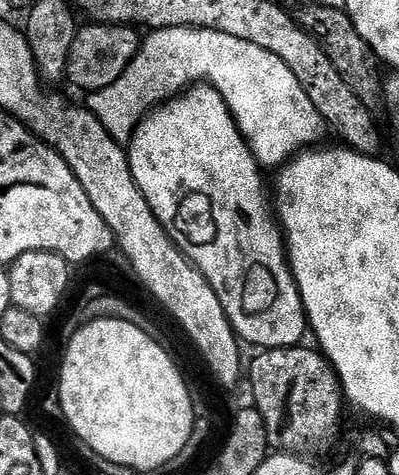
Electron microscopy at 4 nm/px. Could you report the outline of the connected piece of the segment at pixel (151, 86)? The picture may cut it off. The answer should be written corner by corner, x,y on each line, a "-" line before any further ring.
165,28
150,31
146,36
120,78
109,88
86,95
86,109
101,120
120,144
130,143
135,129
156,106
179,97
192,84
212,84
223,91
260,167
282,167
296,152
310,147
314,143
311,141
325,130
319,109
311,103
307,90
281,56
273,56
273,52
265,52
265,48
249,44
249,40
237,40
237,36
216,30

